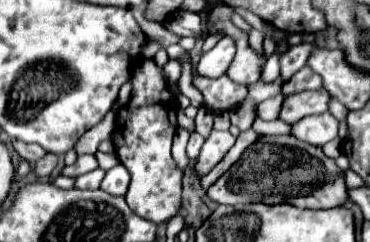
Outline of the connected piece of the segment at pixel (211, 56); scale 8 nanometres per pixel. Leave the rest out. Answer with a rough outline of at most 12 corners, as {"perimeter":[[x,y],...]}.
{"perimeter":[[222,37],[196,65],[200,77],[216,79],[230,67],[234,41]]}

